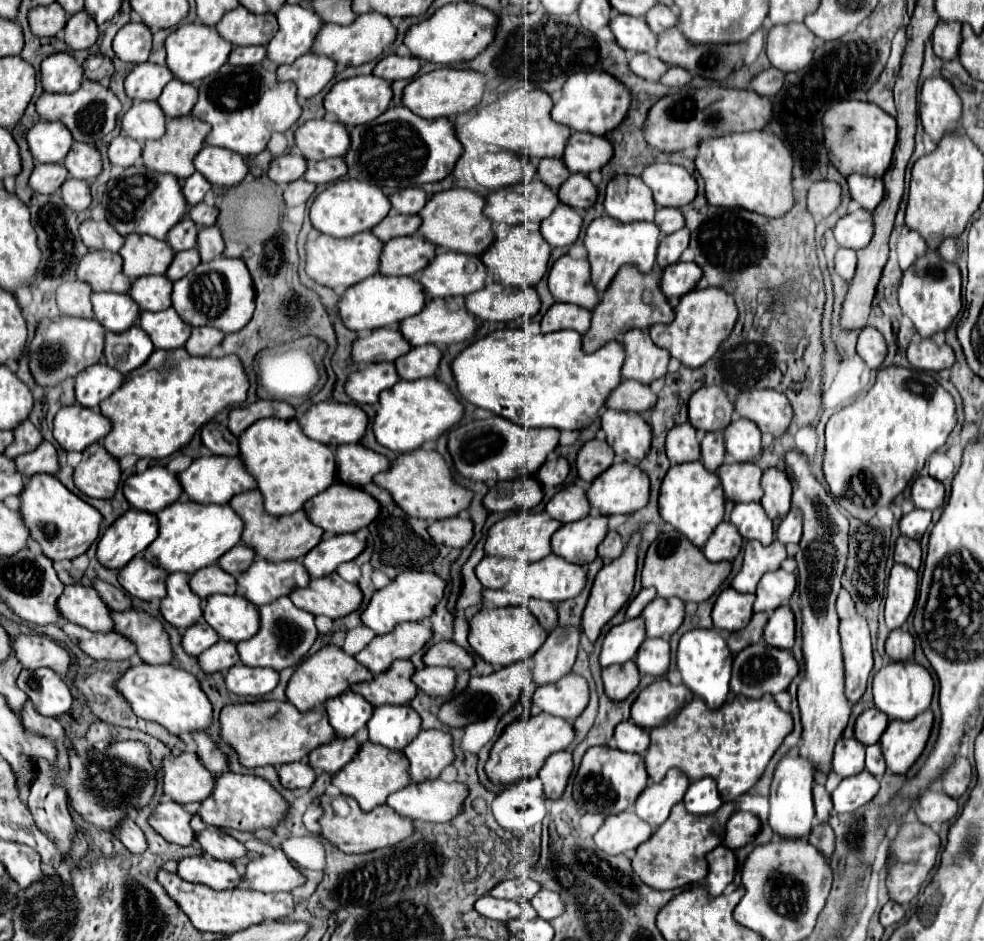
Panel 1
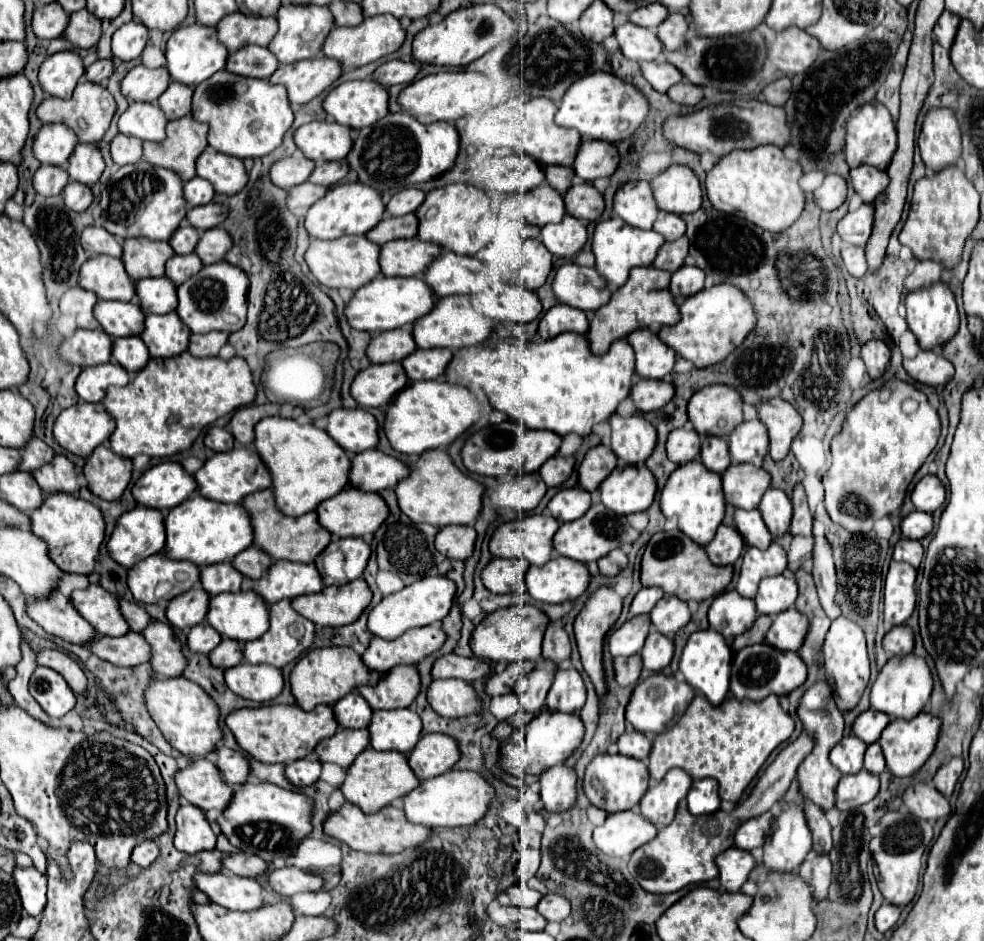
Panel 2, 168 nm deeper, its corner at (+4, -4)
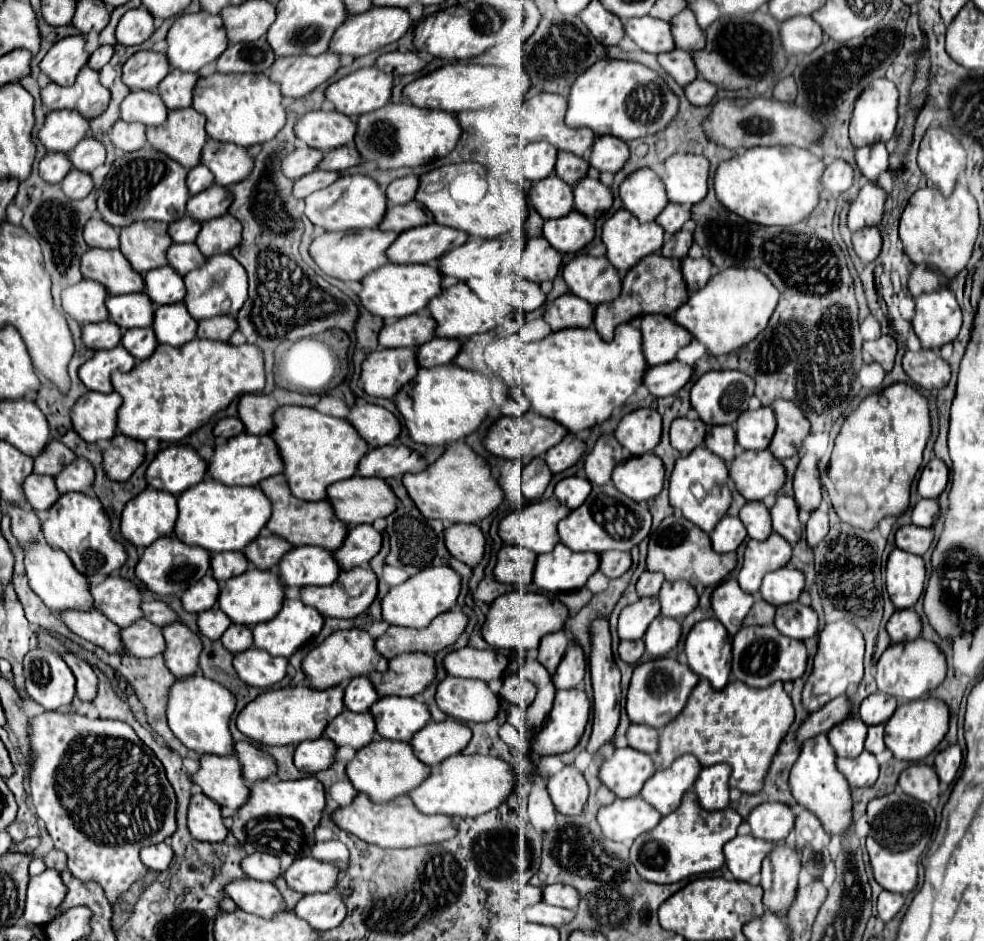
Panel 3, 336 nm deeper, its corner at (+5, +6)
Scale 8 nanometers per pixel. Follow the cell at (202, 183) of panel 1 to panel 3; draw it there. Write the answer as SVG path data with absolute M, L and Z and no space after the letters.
M199 164L197 168L189 170L189 174L187 174L187 188L189 188L191 196L207 190L211 184L213 184L213 174L211 174L211 170L207 166Z

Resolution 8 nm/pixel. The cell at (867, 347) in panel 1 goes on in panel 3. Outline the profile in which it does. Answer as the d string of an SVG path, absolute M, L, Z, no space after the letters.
M881 336L881 338L877 338L877 340L863 342L863 352L871 354L873 360L875 360L877 364L881 364L885 372L889 372L889 370L893 368L897 344L895 344L895 338L893 338L893 336Z

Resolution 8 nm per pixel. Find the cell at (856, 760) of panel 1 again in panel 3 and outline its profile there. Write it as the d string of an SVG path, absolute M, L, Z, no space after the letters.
M845 718L841 724L833 726L829 732L829 744L841 758L855 758L863 752L863 742L867 736L867 726L857 718Z

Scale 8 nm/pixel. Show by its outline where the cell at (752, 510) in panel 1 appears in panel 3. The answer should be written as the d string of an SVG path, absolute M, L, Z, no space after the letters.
M747 502L739 512L741 522L745 524L749 538L753 540L767 540L771 530L771 516L763 502Z

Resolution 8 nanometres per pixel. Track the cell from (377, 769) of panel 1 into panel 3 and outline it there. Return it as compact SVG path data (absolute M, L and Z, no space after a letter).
M377 738L357 750L355 758L347 764L347 776L357 792L367 794L373 802L387 802L419 786L429 776L429 766L415 758L409 742Z

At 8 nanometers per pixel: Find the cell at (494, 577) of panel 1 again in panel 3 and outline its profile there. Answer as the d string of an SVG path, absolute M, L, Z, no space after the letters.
M503 546L497 554L495 564L495 580L503 584L531 584L533 580L533 566L537 554L519 548L519 546Z

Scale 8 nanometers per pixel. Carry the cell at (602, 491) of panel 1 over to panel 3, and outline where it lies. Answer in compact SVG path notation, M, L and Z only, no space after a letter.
M643 454L617 464L611 482L619 492L637 502L647 502L655 498L663 488L665 468L663 462L655 454Z

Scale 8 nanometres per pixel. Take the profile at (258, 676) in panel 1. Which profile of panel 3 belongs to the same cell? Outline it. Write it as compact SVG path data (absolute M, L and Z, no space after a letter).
M249 648L235 656L235 672L237 676L255 688L271 688L279 680L283 680L287 668L287 658L269 656L269 652Z

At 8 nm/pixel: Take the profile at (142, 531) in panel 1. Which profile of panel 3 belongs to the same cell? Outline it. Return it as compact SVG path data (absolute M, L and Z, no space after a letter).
M145 488L127 502L121 514L121 534L137 548L147 548L161 536L173 532L177 520L177 498L169 492Z

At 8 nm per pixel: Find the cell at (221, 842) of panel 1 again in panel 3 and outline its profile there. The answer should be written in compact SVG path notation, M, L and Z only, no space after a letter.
M253 852L241 860L241 868L249 878L273 882L281 874L279 858L263 852Z

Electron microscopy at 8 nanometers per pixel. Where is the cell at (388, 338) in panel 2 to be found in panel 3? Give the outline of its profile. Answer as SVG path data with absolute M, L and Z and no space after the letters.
M427 308L403 316L403 318L385 318L379 332L379 346L381 348L419 348L427 340L433 338L435 320L429 316Z

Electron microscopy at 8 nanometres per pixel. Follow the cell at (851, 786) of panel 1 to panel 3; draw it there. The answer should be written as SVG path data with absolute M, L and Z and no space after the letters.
M865 750L857 758L837 758L837 768L847 778L851 790L869 788L879 776L879 764L875 756Z

